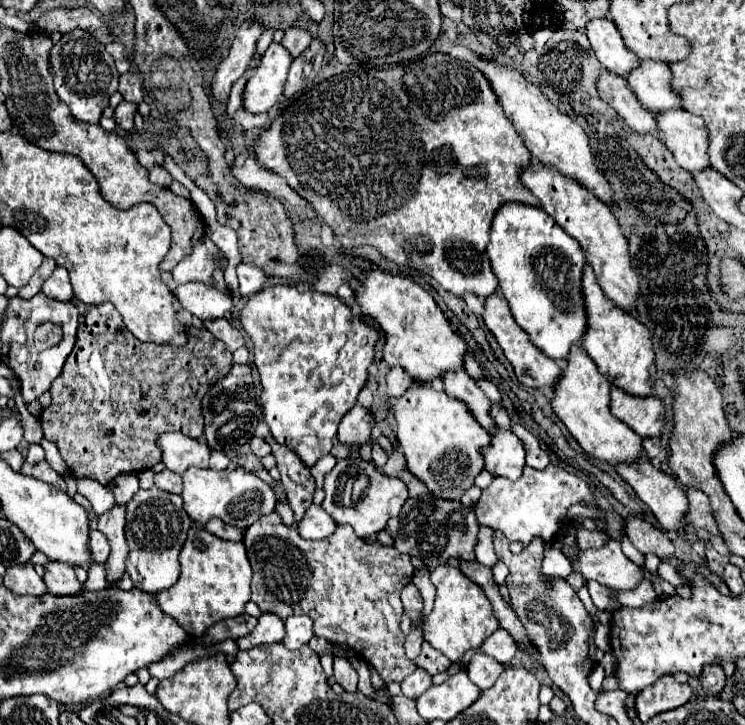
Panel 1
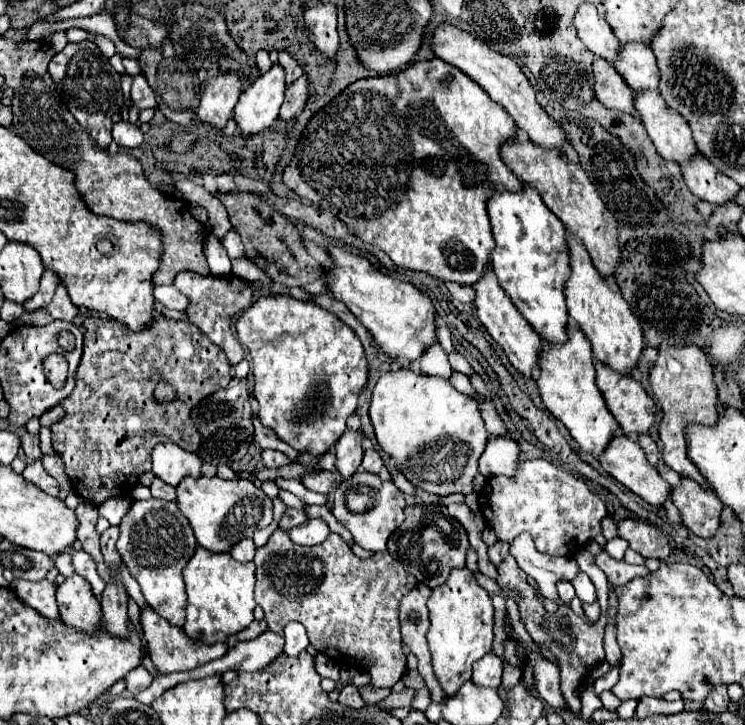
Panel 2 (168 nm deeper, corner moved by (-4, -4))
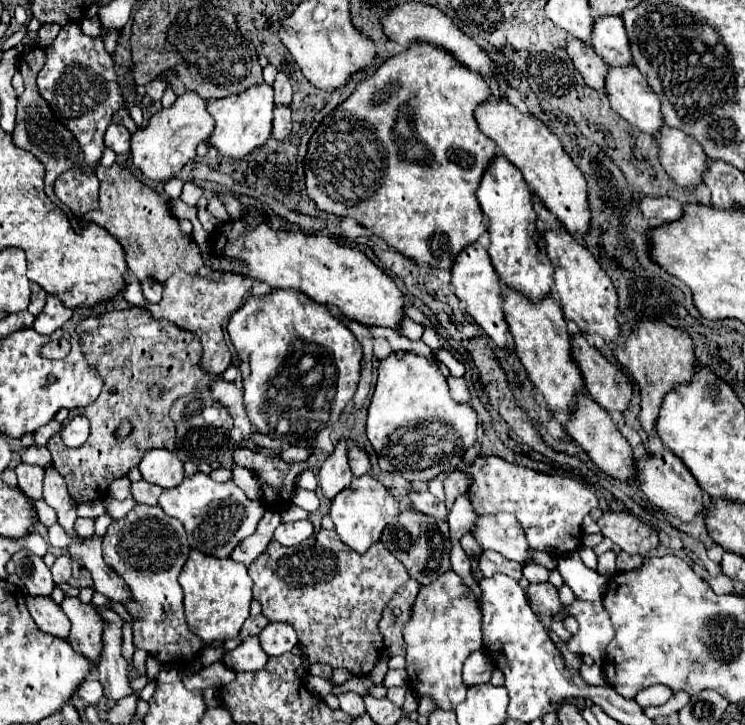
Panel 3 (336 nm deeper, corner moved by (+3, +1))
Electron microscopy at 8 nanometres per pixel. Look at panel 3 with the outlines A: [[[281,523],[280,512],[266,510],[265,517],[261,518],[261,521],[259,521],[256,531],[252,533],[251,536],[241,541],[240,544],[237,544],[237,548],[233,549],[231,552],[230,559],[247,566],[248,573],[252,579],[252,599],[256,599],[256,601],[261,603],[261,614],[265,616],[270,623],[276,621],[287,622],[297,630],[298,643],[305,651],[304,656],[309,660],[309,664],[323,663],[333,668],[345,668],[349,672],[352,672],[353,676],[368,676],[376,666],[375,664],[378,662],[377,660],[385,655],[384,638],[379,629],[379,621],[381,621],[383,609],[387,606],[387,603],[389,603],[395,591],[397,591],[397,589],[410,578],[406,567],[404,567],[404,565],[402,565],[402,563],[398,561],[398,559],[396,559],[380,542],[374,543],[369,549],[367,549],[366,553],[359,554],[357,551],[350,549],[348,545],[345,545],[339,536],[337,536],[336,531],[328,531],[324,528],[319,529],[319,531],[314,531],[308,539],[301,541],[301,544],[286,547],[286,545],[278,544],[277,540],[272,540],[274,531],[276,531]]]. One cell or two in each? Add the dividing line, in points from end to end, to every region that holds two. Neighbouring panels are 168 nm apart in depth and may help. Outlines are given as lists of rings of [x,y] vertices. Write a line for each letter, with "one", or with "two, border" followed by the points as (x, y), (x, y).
A: two, border (272, 540), (260, 555), (247, 566)

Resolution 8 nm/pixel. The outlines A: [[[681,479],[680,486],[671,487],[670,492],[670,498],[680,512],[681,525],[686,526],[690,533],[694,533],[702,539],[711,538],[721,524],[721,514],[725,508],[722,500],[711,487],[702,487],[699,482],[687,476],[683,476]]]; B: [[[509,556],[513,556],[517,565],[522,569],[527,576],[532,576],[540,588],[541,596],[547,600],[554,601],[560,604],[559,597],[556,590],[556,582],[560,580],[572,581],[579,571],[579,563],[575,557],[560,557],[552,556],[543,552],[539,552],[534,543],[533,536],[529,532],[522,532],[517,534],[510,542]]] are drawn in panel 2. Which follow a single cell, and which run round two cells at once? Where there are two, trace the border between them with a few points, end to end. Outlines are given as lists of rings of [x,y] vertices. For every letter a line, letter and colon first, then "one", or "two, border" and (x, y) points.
A: one
B: one

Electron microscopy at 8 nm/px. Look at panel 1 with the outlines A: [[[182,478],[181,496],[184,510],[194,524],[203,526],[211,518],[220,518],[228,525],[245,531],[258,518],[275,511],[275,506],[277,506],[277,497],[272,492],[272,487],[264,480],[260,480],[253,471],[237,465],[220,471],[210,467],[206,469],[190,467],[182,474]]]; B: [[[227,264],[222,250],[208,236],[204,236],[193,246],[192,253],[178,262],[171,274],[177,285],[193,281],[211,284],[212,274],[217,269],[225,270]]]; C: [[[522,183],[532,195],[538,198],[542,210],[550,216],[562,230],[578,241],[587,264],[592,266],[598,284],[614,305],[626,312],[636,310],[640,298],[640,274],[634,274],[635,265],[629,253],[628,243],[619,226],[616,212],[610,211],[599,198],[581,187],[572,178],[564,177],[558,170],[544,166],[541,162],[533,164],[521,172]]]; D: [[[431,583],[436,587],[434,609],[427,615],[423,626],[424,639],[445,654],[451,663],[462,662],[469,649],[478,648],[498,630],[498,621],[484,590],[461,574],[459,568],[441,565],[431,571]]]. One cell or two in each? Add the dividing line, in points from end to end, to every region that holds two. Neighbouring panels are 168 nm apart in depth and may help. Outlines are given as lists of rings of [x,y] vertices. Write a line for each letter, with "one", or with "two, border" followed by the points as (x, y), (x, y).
A: one
B: one
C: one
D: one

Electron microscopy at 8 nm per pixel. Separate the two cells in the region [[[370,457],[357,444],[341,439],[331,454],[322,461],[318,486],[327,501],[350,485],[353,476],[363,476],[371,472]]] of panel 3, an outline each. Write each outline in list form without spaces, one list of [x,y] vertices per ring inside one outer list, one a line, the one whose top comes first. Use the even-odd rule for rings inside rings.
[[[341,439],[331,454],[324,457],[324,461],[322,461],[318,486],[327,501],[333,500],[337,493],[349,486],[354,476],[349,466],[349,445],[349,442]]]
[[[351,444],[348,448],[348,456],[349,466],[354,476],[370,474],[372,467],[370,457],[367,455],[366,451],[357,444]]]

